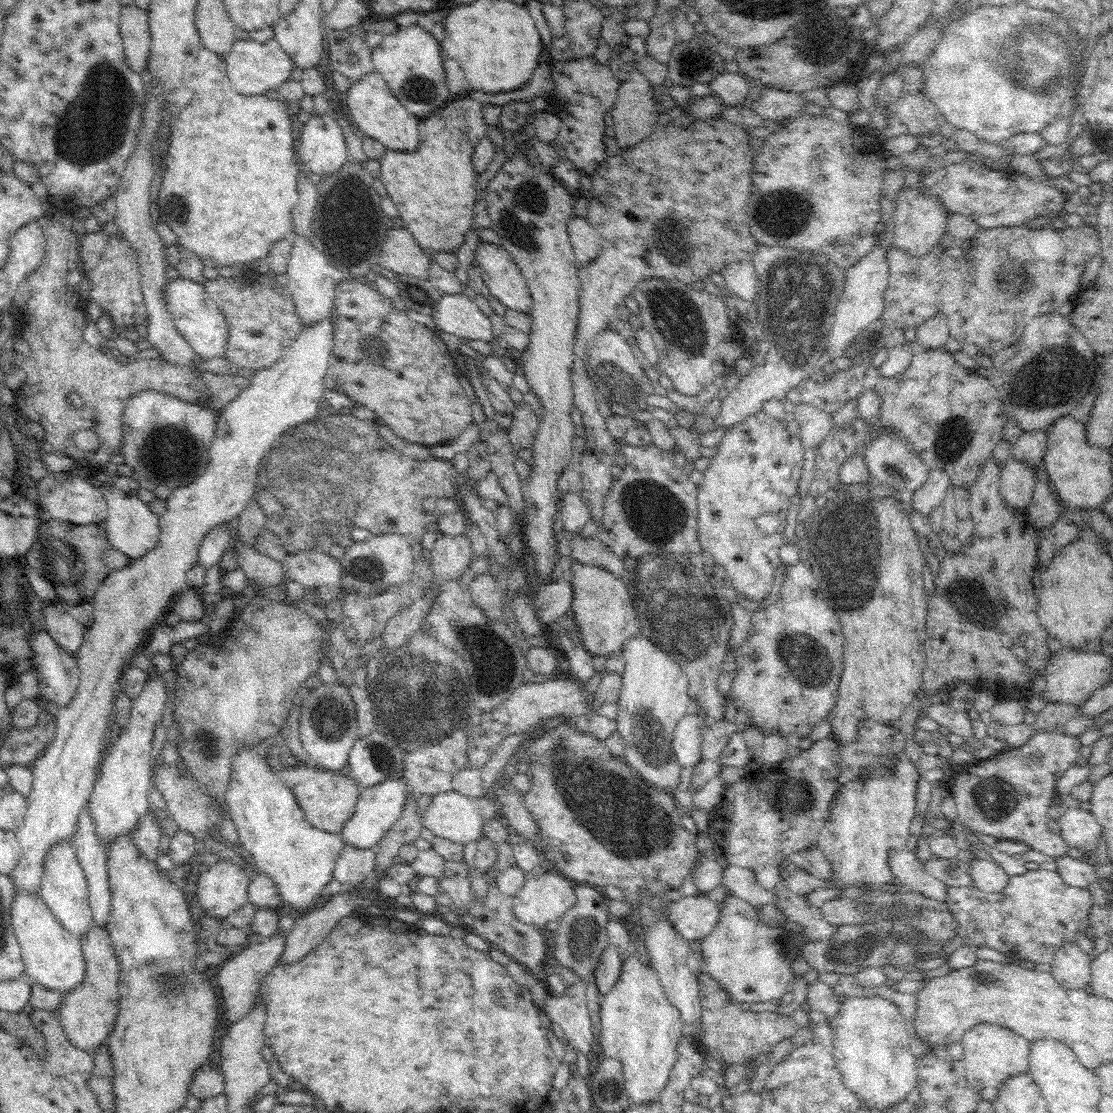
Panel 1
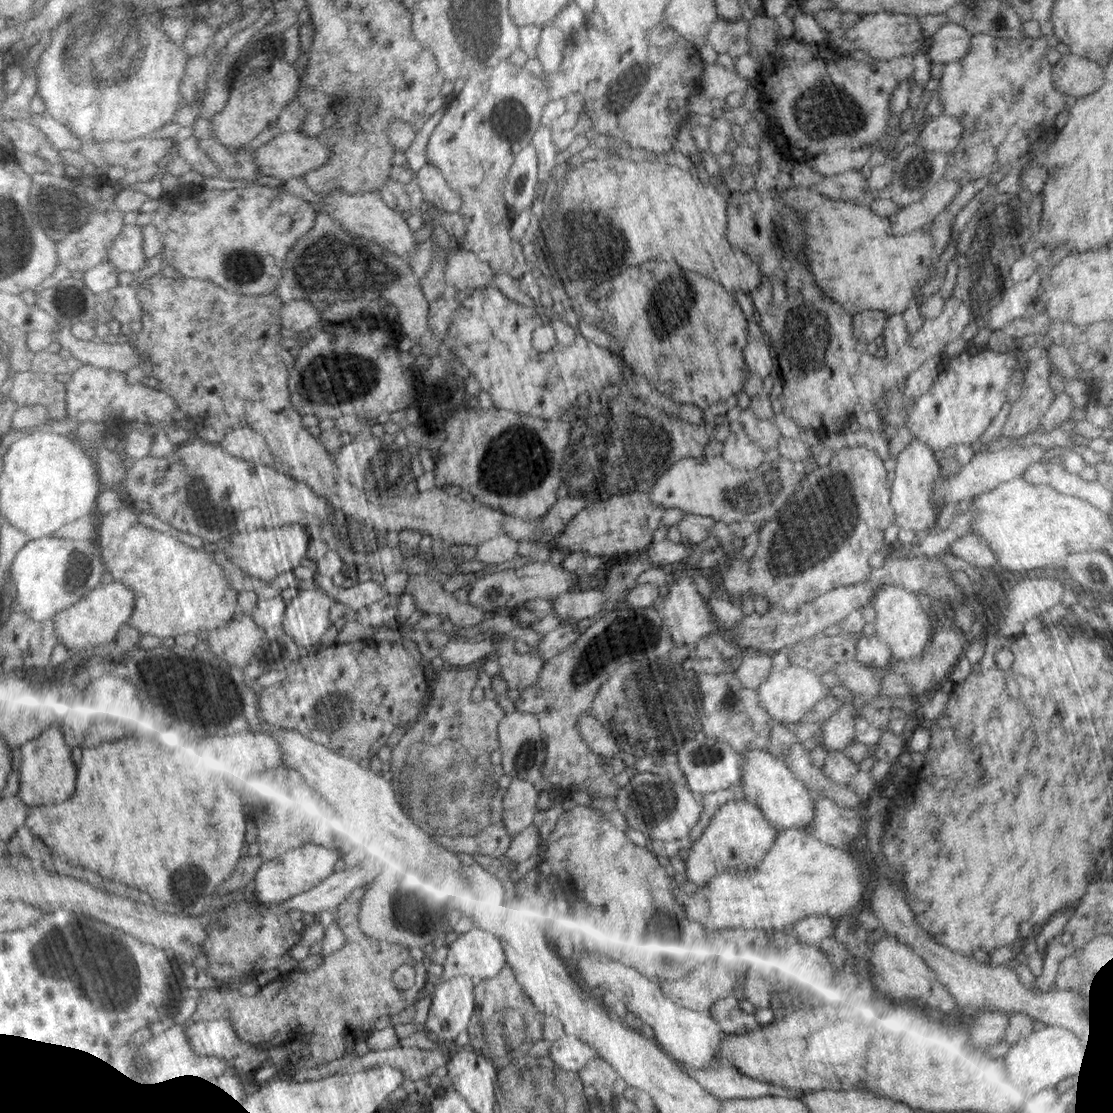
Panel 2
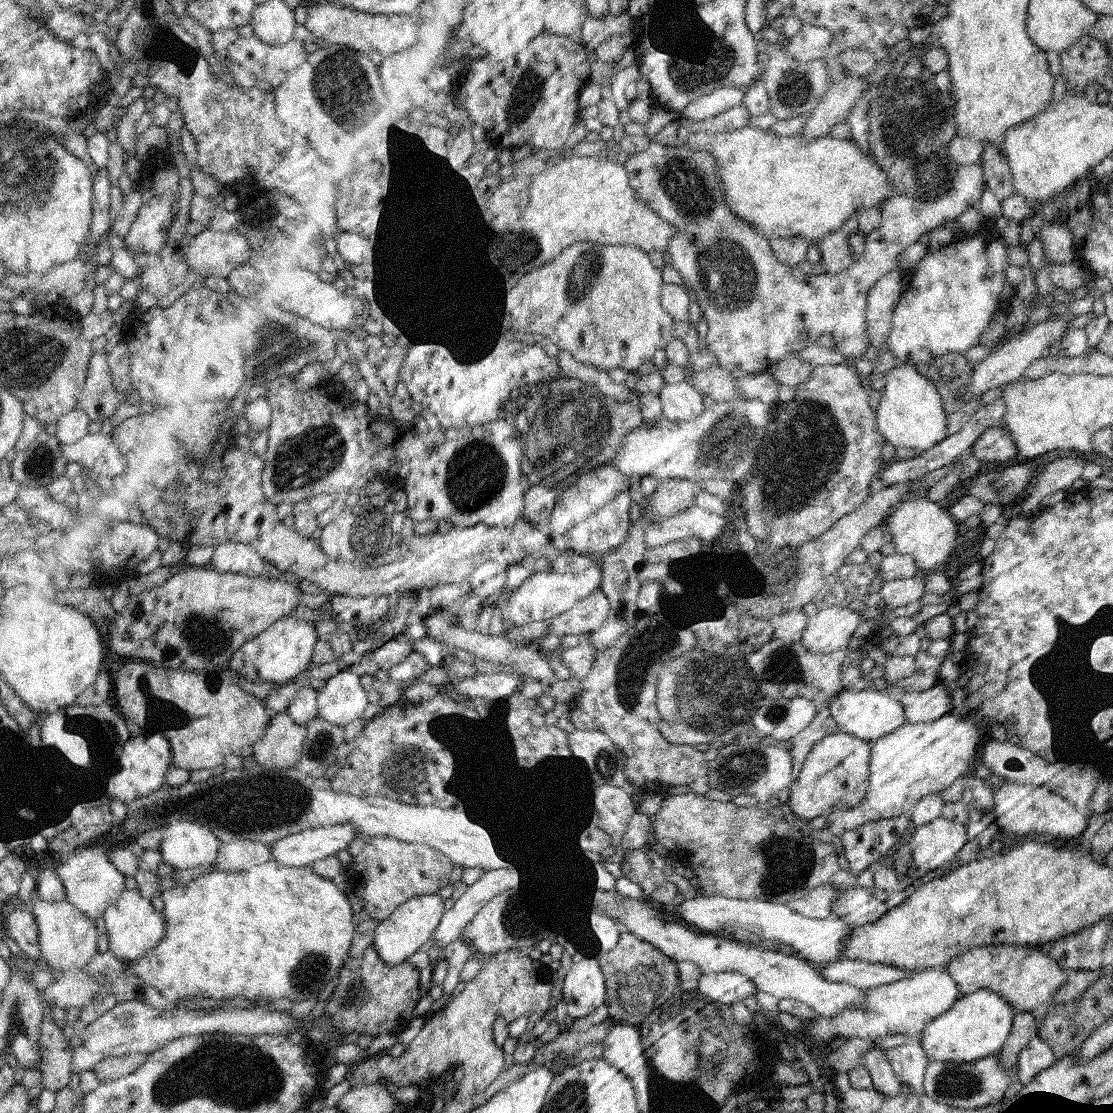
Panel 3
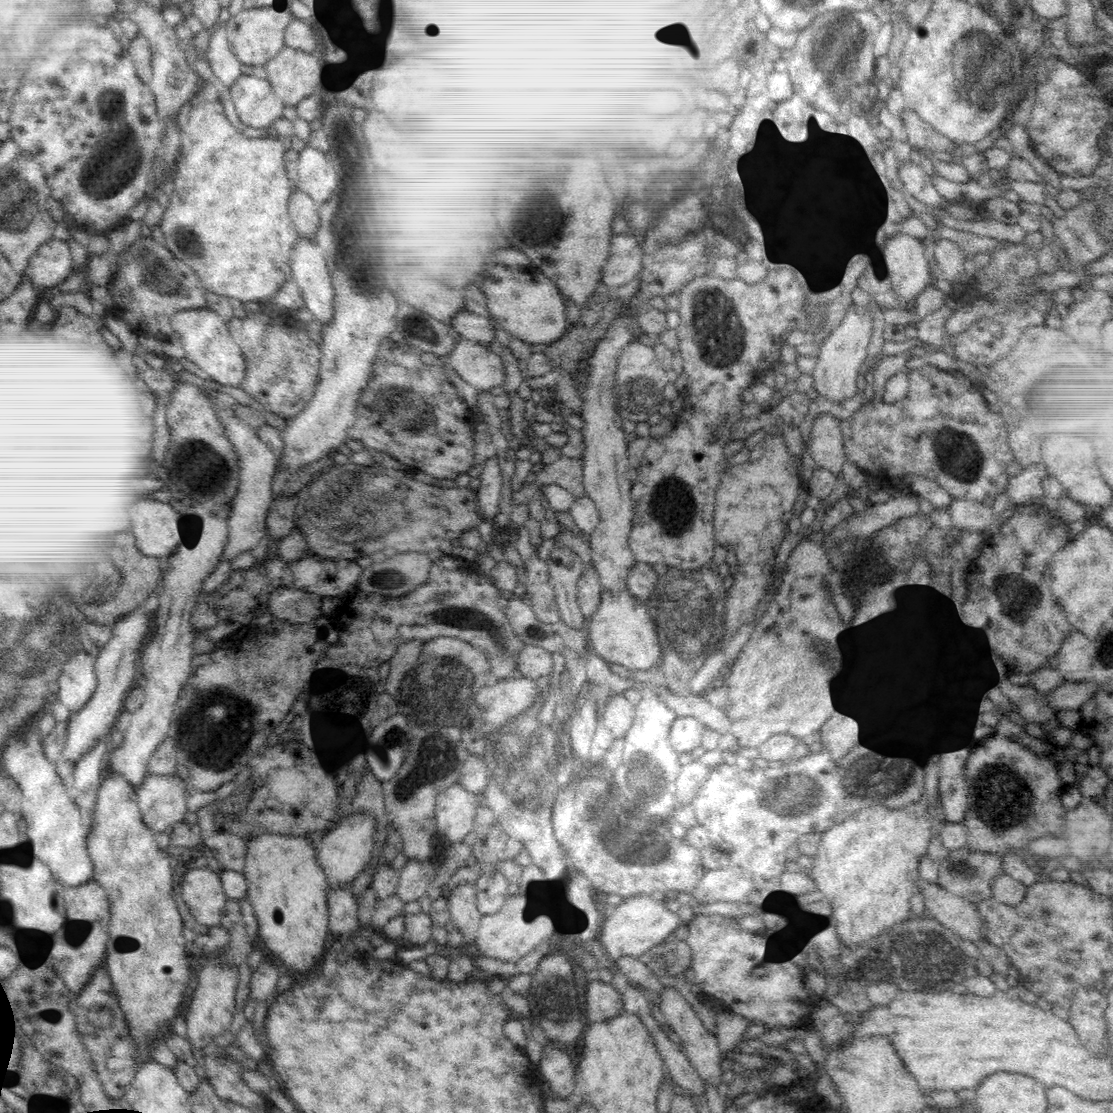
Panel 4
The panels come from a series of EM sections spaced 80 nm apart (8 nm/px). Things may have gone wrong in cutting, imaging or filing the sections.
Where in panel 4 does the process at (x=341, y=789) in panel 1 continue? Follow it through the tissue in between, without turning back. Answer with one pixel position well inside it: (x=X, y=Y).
(x=293, y=792)

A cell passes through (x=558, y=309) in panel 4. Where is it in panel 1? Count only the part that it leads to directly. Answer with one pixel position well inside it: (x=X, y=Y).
(x=504, y=280)

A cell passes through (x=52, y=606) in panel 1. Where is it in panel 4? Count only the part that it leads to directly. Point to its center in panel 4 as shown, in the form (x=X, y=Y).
(x=77, y=680)

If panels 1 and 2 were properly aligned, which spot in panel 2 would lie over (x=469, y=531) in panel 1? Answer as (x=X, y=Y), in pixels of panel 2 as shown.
(x=504, y=658)

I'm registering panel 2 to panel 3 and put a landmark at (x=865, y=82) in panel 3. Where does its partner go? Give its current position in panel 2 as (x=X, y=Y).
(x=975, y=182)

